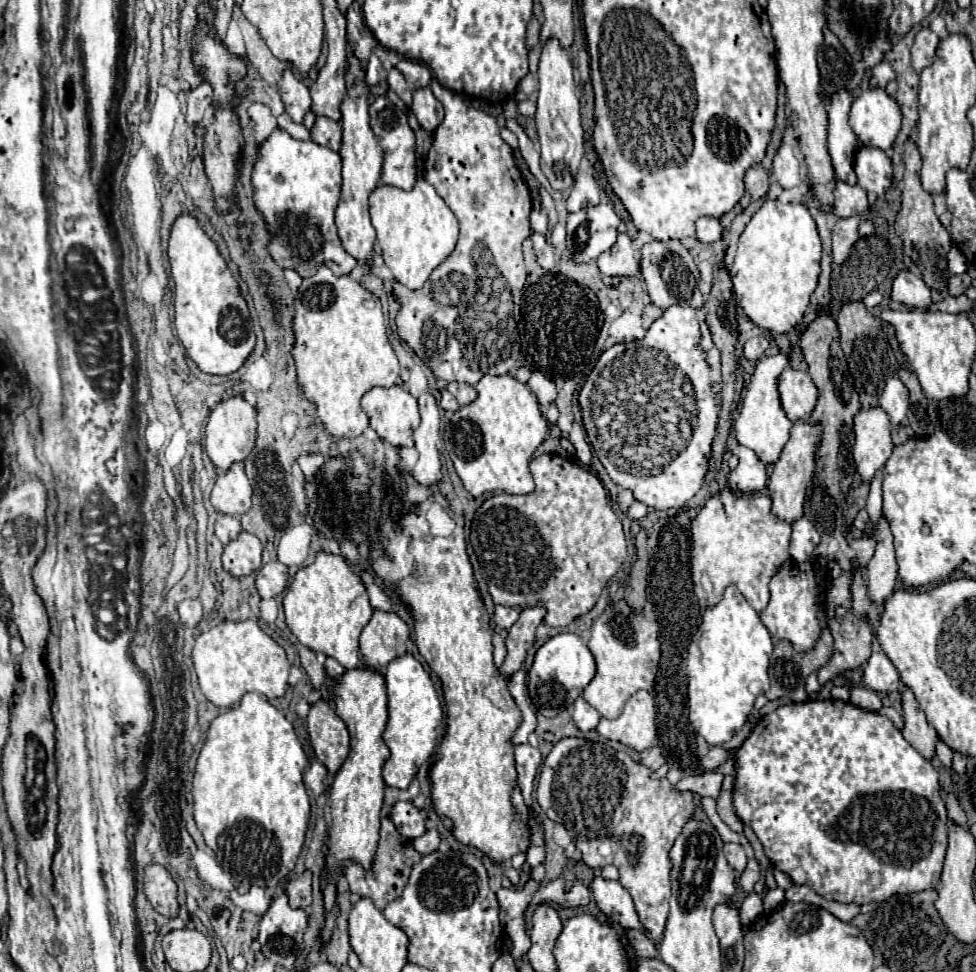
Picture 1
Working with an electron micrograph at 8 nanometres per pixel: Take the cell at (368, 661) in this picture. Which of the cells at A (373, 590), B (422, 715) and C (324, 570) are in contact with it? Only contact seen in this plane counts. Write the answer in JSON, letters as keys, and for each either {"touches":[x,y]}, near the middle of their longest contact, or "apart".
{"A":{"touches":[382,611]},"B":{"touches":[395,659]},"C":{"touches":[359,638]}}

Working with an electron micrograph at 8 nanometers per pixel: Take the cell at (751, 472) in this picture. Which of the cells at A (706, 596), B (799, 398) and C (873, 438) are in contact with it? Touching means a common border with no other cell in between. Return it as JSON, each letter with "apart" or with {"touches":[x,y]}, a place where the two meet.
{"A":{"touches":[744,493]},"B":"apart","C":"apart"}

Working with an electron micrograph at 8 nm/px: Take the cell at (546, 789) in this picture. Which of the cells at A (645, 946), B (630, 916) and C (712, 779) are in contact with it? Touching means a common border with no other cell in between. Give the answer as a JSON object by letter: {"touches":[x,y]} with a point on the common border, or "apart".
{"A":{"touches":[651,938]},"B":{"touches":[634,906]},"C":{"touches":[685,790]}}

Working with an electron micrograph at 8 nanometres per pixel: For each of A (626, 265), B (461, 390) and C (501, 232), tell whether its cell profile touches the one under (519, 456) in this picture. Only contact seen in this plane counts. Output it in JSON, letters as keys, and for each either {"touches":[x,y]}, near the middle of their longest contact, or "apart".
{"A":"apart","B":{"touches":[471,401]},"C":{"touches":[490,375]}}

